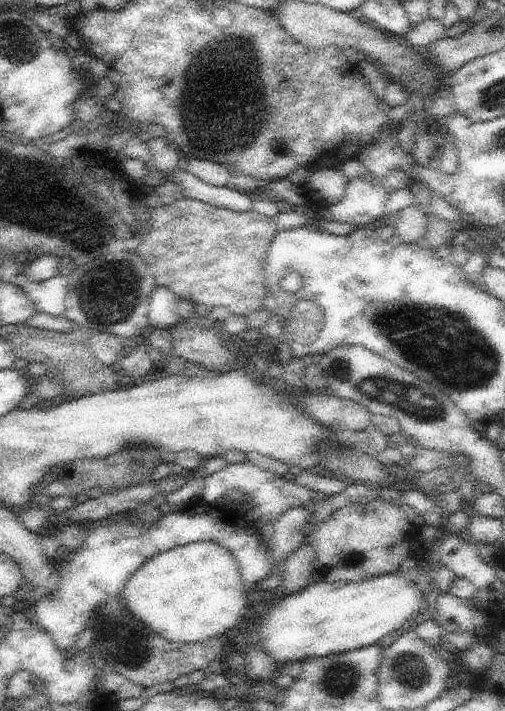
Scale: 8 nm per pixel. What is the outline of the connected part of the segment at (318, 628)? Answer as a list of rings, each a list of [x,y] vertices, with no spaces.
[[[382,574],[354,582],[318,581],[288,595],[268,613],[251,616],[244,622],[242,632],[254,617],[258,620],[256,636],[270,658],[281,665],[294,661],[301,663],[312,656],[324,658],[368,648],[404,623],[412,622],[430,604],[420,593],[417,581],[411,583],[402,574]]]

